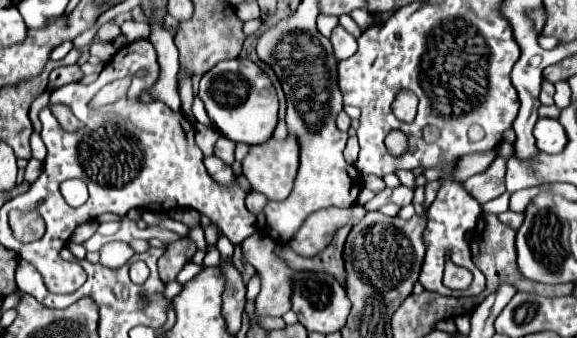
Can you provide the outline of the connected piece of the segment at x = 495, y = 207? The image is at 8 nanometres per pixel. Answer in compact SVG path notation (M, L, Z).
M503 192L499 198L495 198L495 200L491 200L491 202L487 202L487 204L483 204L483 210L487 210L487 212L493 212L493 214L501 214L501 212L505 212L507 208L509 208L509 192Z

